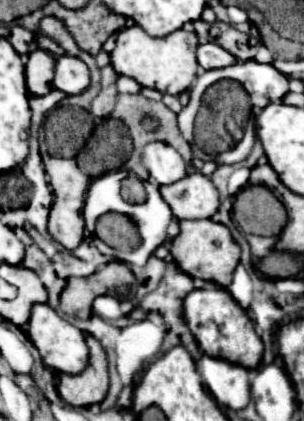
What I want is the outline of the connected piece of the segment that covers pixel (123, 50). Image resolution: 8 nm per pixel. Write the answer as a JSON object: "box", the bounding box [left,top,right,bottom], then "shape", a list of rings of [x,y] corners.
{"box":[110,25,200,95],"shape":[[[132,25],[118,33],[116,47],[110,53],[110,61],[116,73],[136,79],[142,87],[158,89],[160,93],[182,95],[190,87],[198,71],[198,61],[196,61],[198,45],[200,43],[196,33],[190,33],[184,29],[178,29],[162,39],[156,39],[156,37],[150,37],[146,31],[142,31],[138,25]]]}

